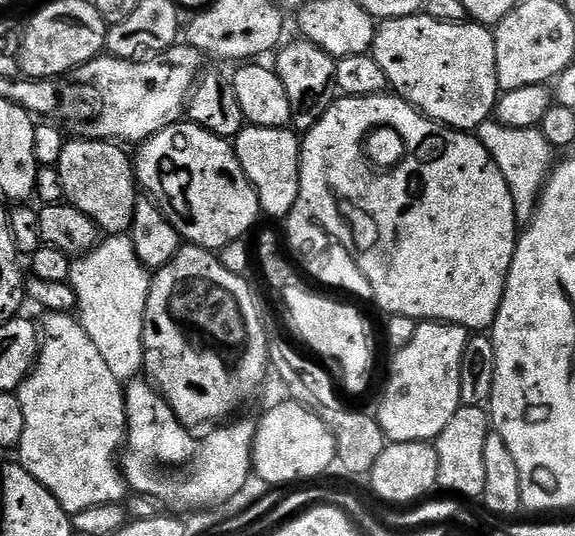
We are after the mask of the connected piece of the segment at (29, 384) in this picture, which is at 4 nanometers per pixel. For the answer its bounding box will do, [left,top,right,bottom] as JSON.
[16,313,128,516]

